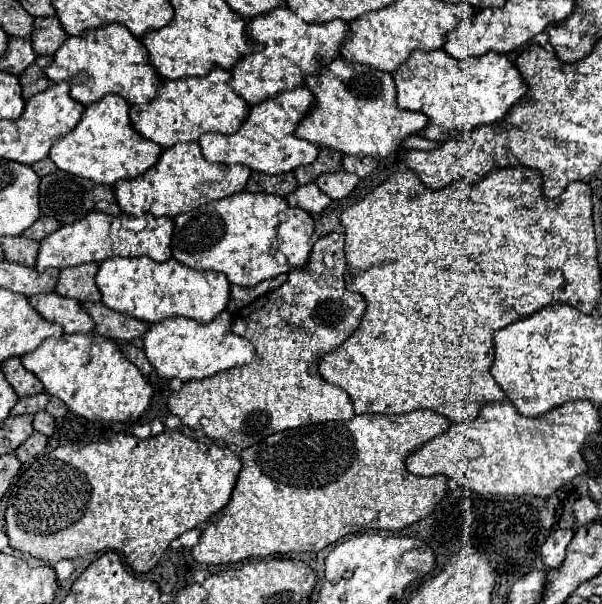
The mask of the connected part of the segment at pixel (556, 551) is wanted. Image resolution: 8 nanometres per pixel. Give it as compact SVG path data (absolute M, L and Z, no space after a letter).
M556 530L546 538L546 542L542 544L542 560L546 566L550 568L562 566L566 558L566 546L570 544L572 536L574 530Z

